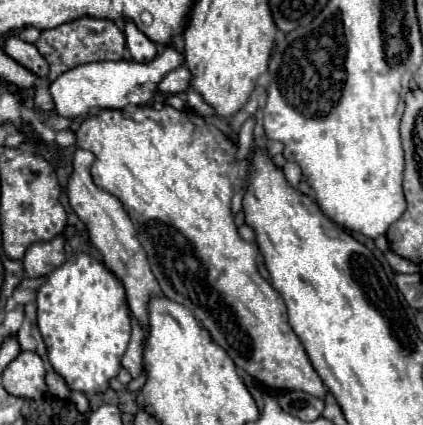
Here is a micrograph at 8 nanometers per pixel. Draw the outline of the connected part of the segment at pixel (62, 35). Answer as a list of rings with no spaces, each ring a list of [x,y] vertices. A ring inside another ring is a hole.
[[[80,17],[76,21],[60,25],[56,29],[44,29],[40,39],[36,41],[36,47],[42,53],[42,57],[48,61],[50,75],[46,81],[40,81],[36,85],[34,103],[44,111],[52,111],[54,103],[52,103],[52,97],[48,93],[50,81],[54,81],[60,73],[64,73],[72,67],[78,67],[78,65],[86,65],[86,63],[94,63],[94,61],[120,61],[120,59],[124,59],[126,41],[124,41],[124,33],[116,25],[116,21],[96,19],[96,17]],[[62,65],[66,65],[68,69],[62,69]]]

